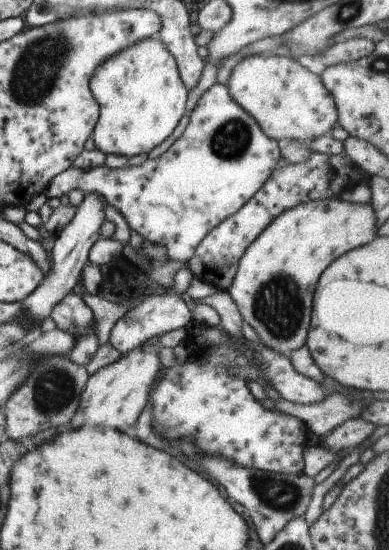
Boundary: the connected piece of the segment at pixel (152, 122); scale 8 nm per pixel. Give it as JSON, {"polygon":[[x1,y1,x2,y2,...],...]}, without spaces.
{"polygon":[[157,36,136,42,104,60,91,75,89,86,99,105,99,118,91,135,96,149,106,156,116,153,128,159,150,152,176,129,189,92,174,56]]}

